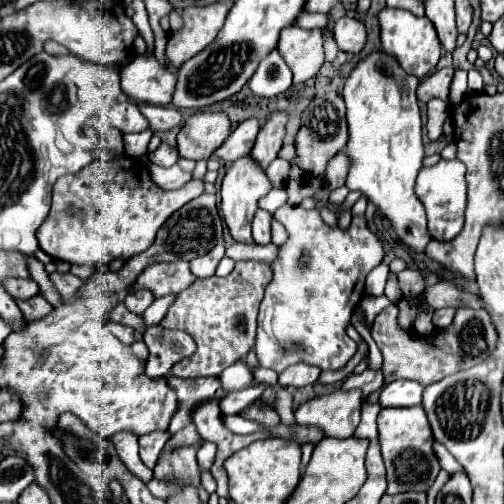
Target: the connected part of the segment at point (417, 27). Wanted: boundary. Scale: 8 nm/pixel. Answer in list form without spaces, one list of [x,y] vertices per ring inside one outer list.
[[[387,6],[377,14],[377,20],[381,28],[381,50],[393,56],[407,74],[423,78],[437,66],[441,56],[441,42],[429,18],[417,18],[407,10]]]

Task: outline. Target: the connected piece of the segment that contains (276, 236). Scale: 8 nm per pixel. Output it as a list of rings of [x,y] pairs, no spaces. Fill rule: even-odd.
[[[273,220],[271,224],[271,234],[273,234],[273,244],[283,246],[283,242],[287,242],[287,230],[277,220]]]

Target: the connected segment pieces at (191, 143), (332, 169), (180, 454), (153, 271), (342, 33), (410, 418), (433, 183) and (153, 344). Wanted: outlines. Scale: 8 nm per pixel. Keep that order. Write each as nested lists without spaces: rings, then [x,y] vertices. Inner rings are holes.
[[[197,112],[187,118],[177,134],[179,158],[209,160],[213,152],[227,140],[231,122],[221,112]]]
[[[345,152],[335,154],[329,162],[327,162],[327,176],[329,178],[329,188],[335,190],[339,186],[345,184],[345,176],[347,176],[347,168],[349,168],[349,158],[345,156]]]
[[[205,440],[181,446],[181,448],[167,448],[159,454],[157,466],[153,468],[155,478],[171,478],[171,474],[179,474],[179,478],[191,478],[195,486],[199,486],[199,464],[197,464],[197,450]]]
[[[187,260],[169,262],[169,264],[151,264],[147,266],[141,276],[135,282],[135,290],[151,290],[155,298],[167,296],[167,294],[179,294],[181,290],[187,290],[197,280],[197,276],[191,272],[191,266]]]
[[[343,16],[335,20],[333,36],[335,36],[339,50],[347,54],[359,54],[367,42],[367,32],[365,32],[363,22],[353,16]]]
[[[421,406],[413,408],[383,408],[377,418],[379,444],[383,448],[383,460],[387,468],[387,494],[399,494],[409,490],[427,490],[441,470],[441,464],[433,452],[433,434],[427,422],[427,414]]]
[[[439,160],[431,168],[423,168],[417,176],[415,194],[427,210],[429,234],[435,240],[453,240],[463,230],[463,214],[467,204],[467,186],[465,186],[465,166],[459,160]]]
[[[159,326],[147,328],[147,332],[143,334],[143,342],[149,348],[147,374],[151,378],[167,376],[169,368],[175,362],[195,352],[195,342],[189,334],[179,330],[163,330]]]

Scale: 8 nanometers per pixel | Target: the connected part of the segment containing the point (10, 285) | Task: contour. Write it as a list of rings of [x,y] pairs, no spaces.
[[[9,278],[5,282],[5,290],[11,294],[11,298],[15,300],[29,300],[31,296],[35,296],[39,292],[37,282],[33,280],[21,280],[21,278]]]

